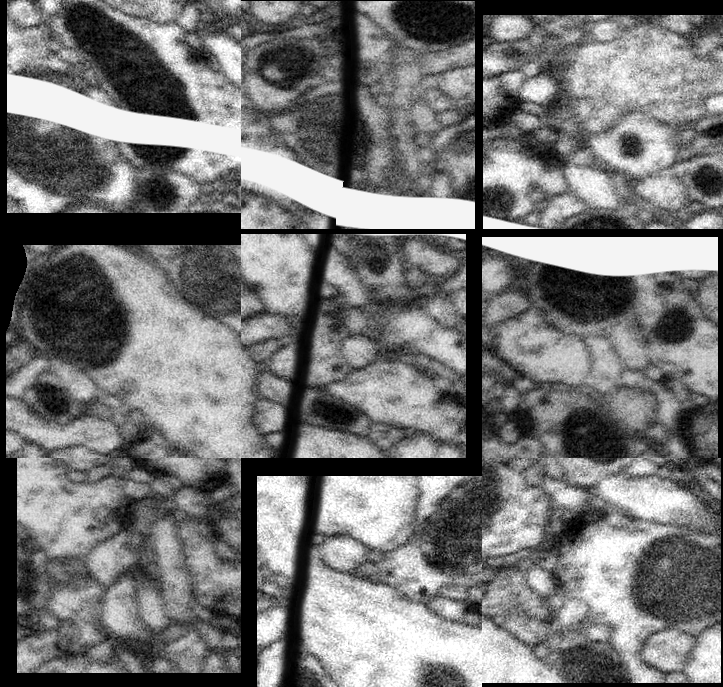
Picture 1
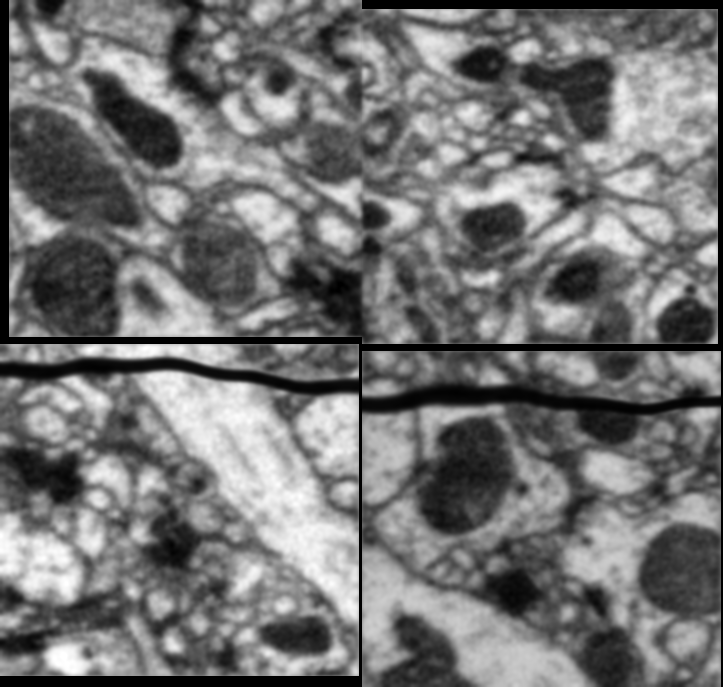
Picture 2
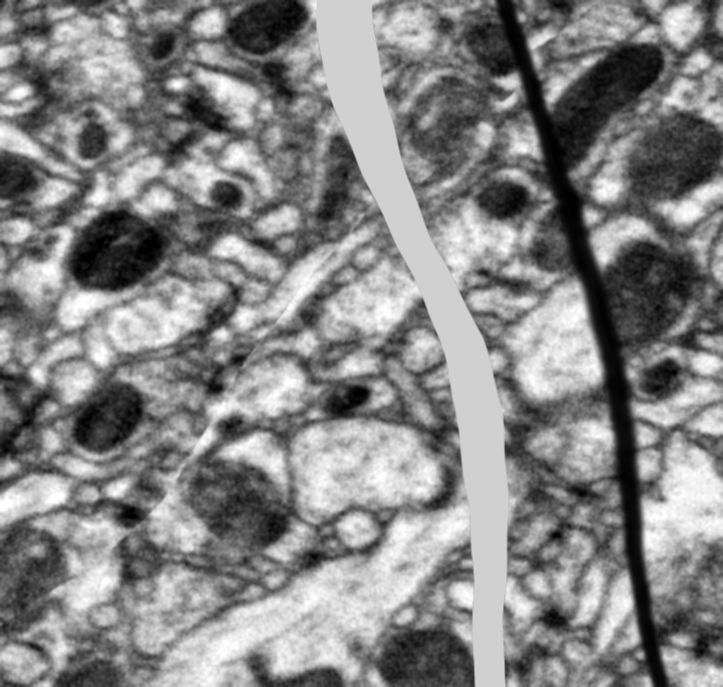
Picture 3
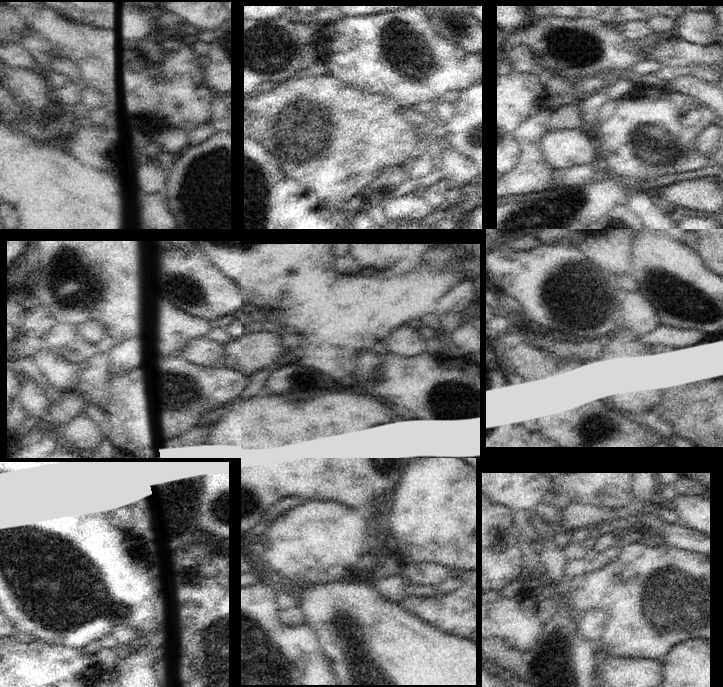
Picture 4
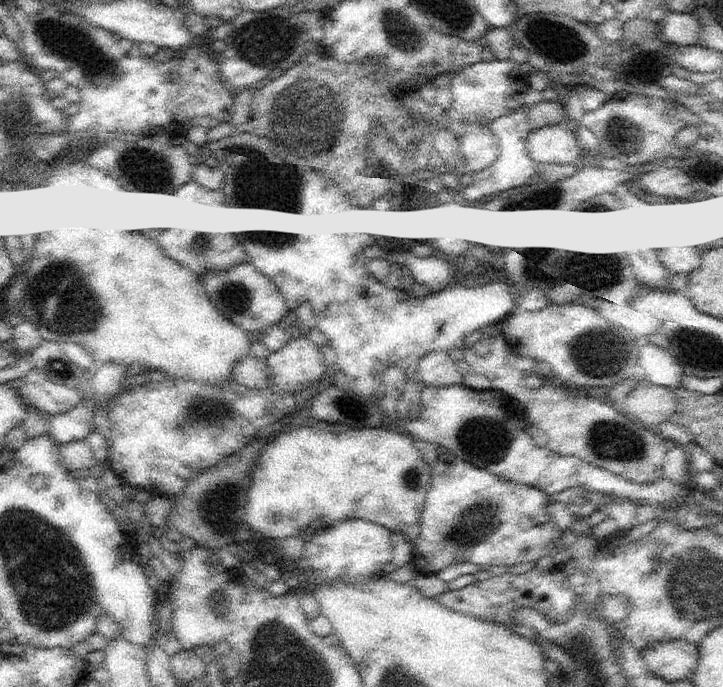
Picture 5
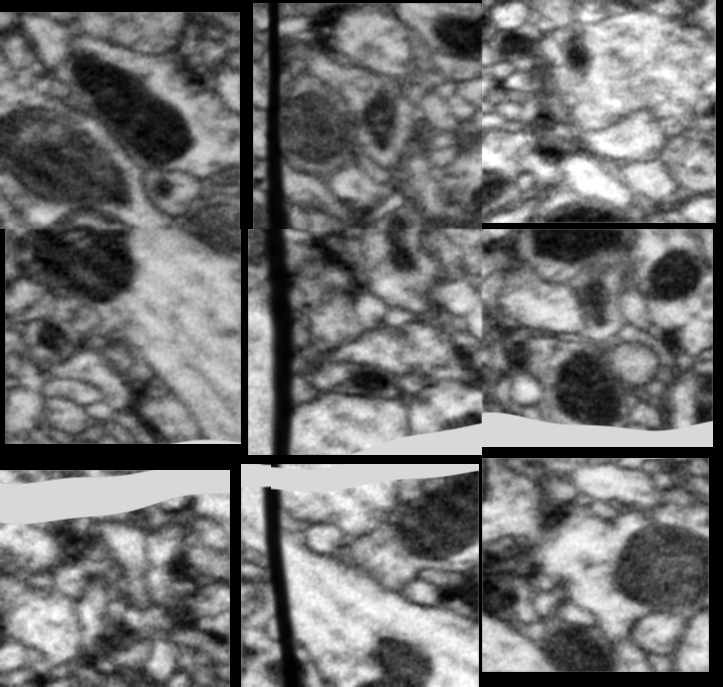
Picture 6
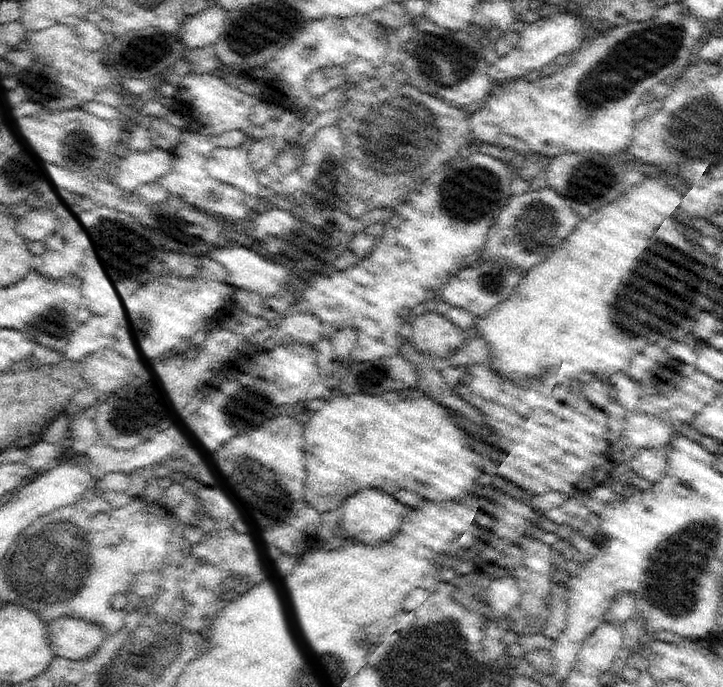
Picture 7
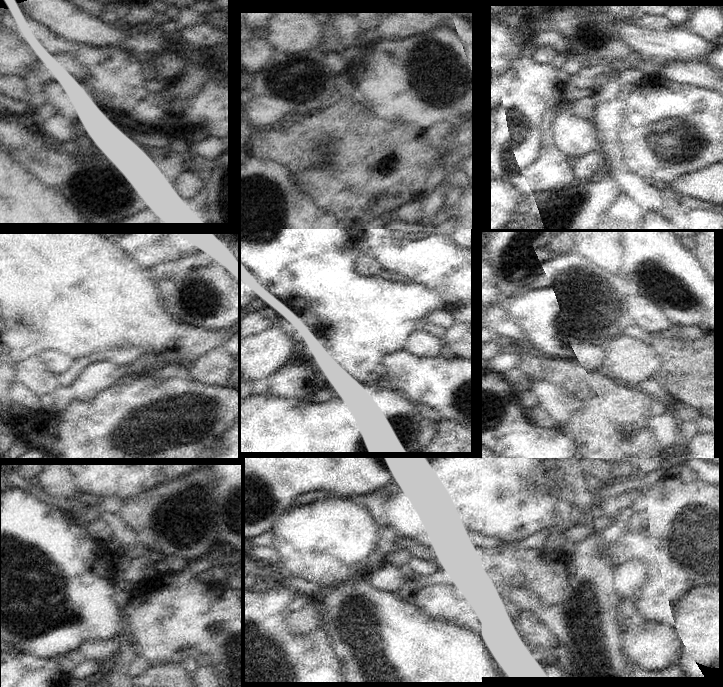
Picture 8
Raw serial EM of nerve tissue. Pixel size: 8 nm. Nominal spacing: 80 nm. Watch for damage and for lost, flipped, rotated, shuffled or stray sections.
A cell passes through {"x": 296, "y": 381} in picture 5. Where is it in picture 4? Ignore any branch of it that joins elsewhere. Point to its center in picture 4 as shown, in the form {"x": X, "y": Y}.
{"x": 244, "y": 356}

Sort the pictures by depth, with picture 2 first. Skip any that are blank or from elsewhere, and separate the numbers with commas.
2, 6, 1, 3, 7, 5, 4, 8

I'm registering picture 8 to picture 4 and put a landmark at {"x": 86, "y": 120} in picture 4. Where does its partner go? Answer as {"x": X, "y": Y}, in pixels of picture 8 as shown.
{"x": 64, "y": 150}

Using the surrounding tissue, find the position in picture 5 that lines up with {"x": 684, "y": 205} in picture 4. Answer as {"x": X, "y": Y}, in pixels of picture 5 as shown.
{"x": 661, "y": 192}

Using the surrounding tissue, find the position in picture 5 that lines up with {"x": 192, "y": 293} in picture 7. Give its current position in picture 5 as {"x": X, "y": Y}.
{"x": 546, "y": 324}

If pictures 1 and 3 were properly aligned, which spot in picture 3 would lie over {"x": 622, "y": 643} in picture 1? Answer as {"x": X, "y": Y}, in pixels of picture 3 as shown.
{"x": 59, "y": 652}

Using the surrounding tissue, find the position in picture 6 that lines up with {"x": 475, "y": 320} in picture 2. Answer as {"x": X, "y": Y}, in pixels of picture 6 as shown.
{"x": 469, "y": 277}

